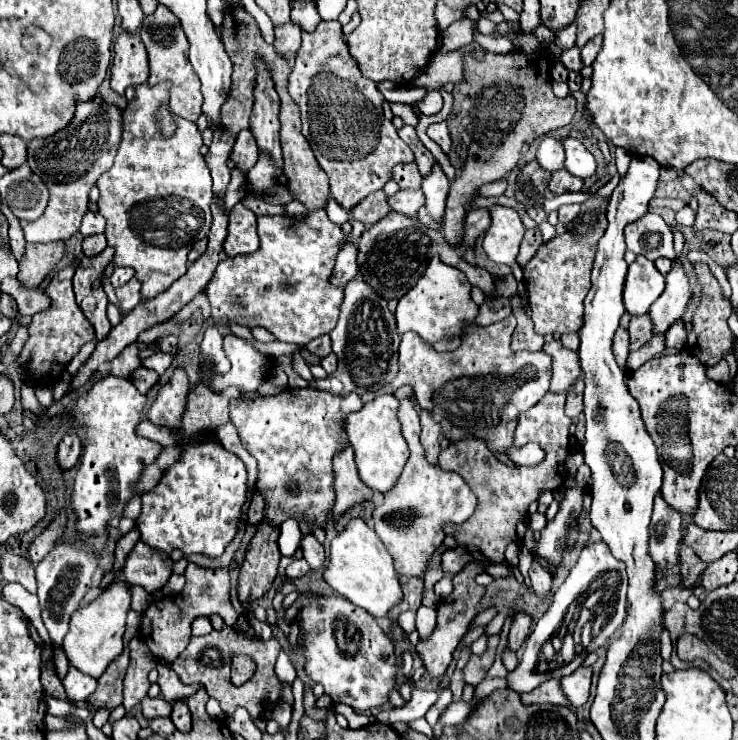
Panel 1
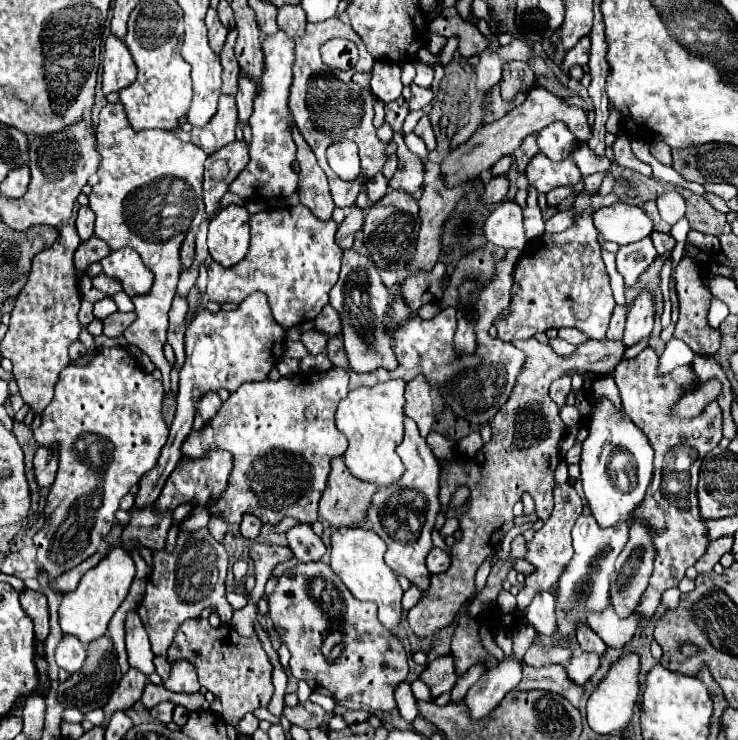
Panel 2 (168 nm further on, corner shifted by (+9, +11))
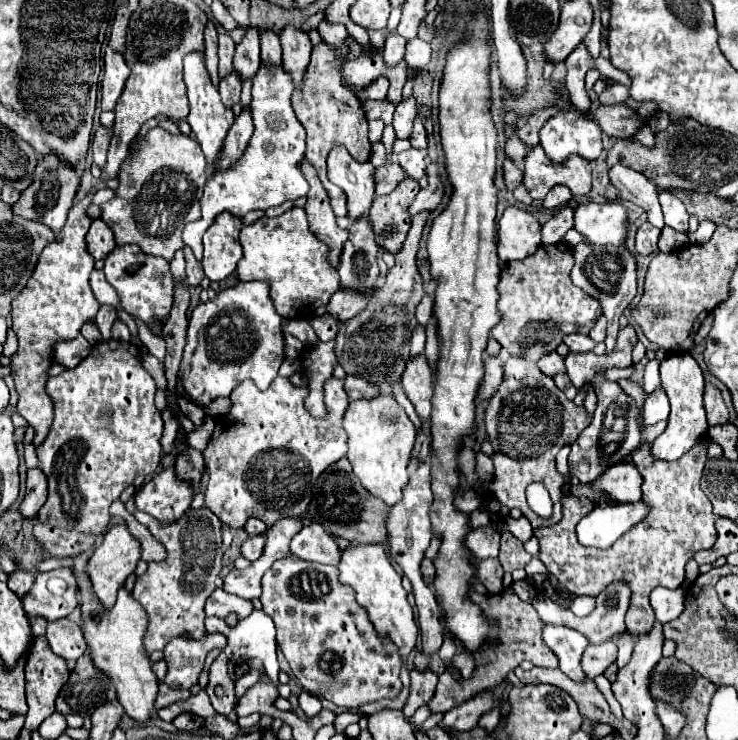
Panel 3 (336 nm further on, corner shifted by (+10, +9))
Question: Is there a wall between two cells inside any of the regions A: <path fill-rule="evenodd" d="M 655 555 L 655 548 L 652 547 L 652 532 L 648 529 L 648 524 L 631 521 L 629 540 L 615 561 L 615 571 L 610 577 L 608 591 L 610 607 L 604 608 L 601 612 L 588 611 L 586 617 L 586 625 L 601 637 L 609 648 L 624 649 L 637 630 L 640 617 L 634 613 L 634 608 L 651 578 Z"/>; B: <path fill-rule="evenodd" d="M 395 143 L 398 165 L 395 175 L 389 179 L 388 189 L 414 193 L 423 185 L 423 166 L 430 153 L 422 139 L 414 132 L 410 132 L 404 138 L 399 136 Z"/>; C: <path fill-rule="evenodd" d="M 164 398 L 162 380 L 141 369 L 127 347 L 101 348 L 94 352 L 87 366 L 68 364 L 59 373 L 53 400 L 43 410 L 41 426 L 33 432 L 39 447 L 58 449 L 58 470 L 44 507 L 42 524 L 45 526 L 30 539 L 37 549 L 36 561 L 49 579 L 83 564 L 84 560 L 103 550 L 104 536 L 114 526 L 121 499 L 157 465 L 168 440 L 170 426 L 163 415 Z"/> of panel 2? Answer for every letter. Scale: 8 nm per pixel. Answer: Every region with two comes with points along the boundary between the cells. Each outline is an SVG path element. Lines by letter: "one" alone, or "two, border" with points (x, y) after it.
A: two, border (610, 607), (620, 618), (625, 618), (631, 612), (633, 613)
B: two, border (404, 138), (403, 141), (406, 147), (424, 161)
C: one

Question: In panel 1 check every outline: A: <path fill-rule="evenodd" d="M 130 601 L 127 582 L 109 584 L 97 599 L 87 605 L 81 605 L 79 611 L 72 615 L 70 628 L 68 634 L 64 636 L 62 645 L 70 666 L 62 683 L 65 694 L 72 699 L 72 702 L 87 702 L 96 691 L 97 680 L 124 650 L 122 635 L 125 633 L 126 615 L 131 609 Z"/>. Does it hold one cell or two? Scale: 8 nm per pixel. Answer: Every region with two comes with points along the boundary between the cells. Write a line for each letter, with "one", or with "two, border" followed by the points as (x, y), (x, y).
A: two, border (70, 666), (83, 674), (96, 680)

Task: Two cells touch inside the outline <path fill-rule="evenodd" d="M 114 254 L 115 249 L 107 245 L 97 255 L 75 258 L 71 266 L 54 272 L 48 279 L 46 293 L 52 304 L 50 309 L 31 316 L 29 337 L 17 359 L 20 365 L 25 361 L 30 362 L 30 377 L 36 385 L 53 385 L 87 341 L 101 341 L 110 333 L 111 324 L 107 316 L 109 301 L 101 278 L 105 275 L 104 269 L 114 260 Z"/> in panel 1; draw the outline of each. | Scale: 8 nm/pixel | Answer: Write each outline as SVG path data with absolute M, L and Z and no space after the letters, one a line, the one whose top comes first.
M107 245L94 256L81 256L73 275L75 299L84 316L92 323L95 339L101 341L111 331L107 316L109 301L102 288L104 269L114 260L115 249Z
M79 258L73 260L73 264L67 268L54 272L46 283L46 293L50 296L52 304L50 309L35 313L31 316L29 325L29 337L18 354L18 364L30 362L30 377L35 384L53 385L60 379L60 374L65 370L71 359L80 352L81 347L87 341L95 339L95 330L92 323L84 316L78 307L73 291L73 275Z

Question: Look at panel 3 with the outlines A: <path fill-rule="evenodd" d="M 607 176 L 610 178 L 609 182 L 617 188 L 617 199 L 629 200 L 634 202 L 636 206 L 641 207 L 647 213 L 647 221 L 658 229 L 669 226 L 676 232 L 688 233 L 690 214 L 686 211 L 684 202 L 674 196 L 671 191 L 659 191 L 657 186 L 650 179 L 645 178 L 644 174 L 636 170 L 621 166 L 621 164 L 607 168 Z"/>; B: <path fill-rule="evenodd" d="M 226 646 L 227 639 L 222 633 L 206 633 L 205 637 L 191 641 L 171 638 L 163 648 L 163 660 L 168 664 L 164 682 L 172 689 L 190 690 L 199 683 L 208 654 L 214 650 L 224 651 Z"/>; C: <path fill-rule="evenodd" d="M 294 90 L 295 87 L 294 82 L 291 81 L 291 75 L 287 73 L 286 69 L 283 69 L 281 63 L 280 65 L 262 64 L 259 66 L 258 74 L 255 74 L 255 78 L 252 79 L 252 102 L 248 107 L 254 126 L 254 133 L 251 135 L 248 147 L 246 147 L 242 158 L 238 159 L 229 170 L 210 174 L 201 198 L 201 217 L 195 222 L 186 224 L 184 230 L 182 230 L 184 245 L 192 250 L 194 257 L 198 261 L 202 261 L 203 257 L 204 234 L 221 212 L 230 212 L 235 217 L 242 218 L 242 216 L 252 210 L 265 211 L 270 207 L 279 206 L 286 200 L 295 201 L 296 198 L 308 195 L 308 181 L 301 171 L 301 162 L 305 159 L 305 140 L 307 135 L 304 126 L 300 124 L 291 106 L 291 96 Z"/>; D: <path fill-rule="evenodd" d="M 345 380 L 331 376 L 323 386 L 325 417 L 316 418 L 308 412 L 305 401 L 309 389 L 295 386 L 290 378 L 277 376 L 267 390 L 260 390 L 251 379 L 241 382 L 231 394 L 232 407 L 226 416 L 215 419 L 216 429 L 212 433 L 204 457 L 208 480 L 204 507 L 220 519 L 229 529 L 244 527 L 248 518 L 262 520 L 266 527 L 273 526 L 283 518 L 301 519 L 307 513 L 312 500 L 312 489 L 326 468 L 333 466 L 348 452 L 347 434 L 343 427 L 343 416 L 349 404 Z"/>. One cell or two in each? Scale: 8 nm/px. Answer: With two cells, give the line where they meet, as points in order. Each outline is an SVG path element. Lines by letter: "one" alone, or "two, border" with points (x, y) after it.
A: two, border (659, 191), (658, 201), (665, 225)
B: one
C: one
D: one

